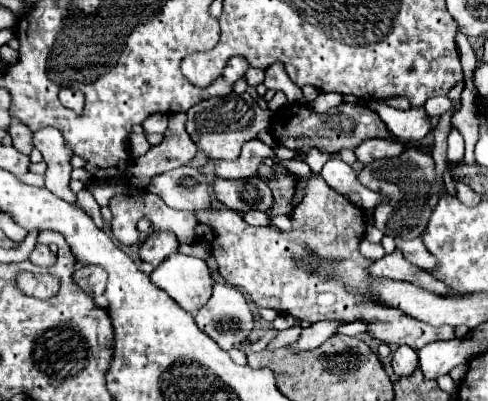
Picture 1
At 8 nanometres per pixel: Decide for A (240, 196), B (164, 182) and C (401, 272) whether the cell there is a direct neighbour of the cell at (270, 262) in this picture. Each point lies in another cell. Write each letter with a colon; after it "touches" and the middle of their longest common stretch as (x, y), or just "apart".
A: touches (234, 210)
B: touches (203, 209)
C: touches (370, 272)

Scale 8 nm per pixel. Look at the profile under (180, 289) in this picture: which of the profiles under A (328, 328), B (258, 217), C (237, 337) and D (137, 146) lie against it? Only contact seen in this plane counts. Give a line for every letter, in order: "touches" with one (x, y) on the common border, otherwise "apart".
A: apart
B: apart
C: touches (209, 297)
D: apart

